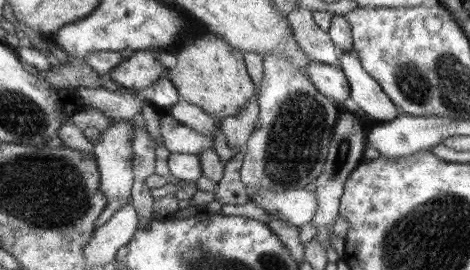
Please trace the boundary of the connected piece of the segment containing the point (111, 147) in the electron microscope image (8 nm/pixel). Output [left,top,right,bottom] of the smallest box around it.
[93,119,133,203]

